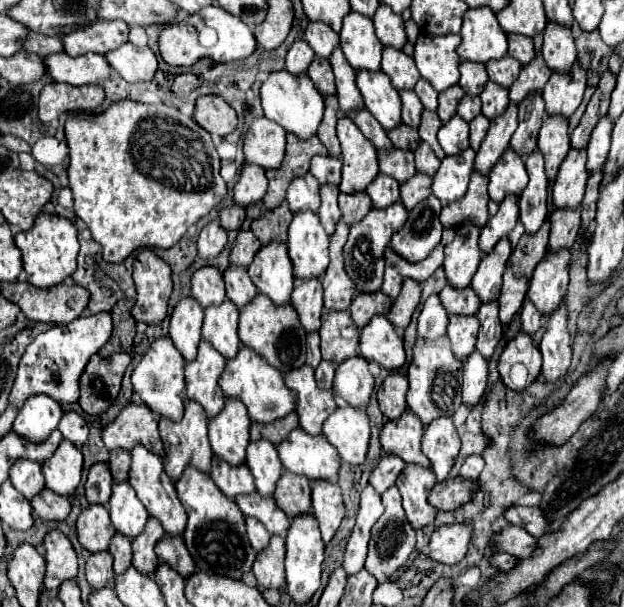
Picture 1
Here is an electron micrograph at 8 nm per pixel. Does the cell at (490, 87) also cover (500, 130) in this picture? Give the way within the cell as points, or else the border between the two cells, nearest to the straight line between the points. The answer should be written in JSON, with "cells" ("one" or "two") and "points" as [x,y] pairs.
{"cells":"two","points":[[490,120],[503,114],[510,101]]}

